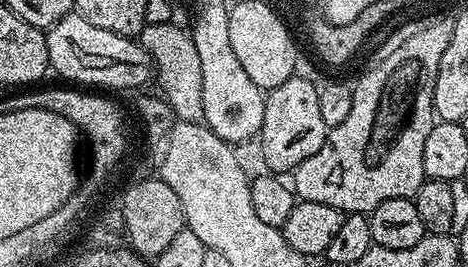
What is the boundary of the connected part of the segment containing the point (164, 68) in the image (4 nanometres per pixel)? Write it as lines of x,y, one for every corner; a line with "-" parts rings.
163,23
146,26
139,36
142,46
149,51
157,78
162,87
163,97
168,100
174,116
180,122
200,122
202,120
202,73
199,53
195,50
192,36
176,24

